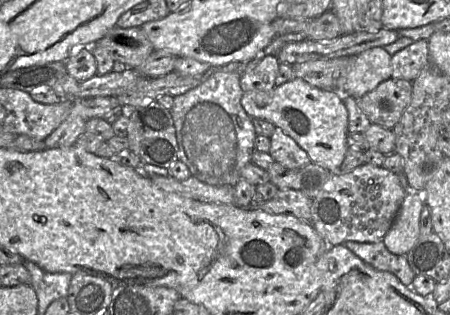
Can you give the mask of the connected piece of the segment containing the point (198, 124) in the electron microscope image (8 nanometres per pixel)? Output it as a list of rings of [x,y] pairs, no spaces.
[[[215,71],[208,79],[184,94],[174,97],[171,111],[178,143],[178,160],[187,165],[191,176],[212,186],[231,185],[240,179],[242,168],[251,162],[257,137],[252,118],[241,104],[244,94],[238,72]]]

